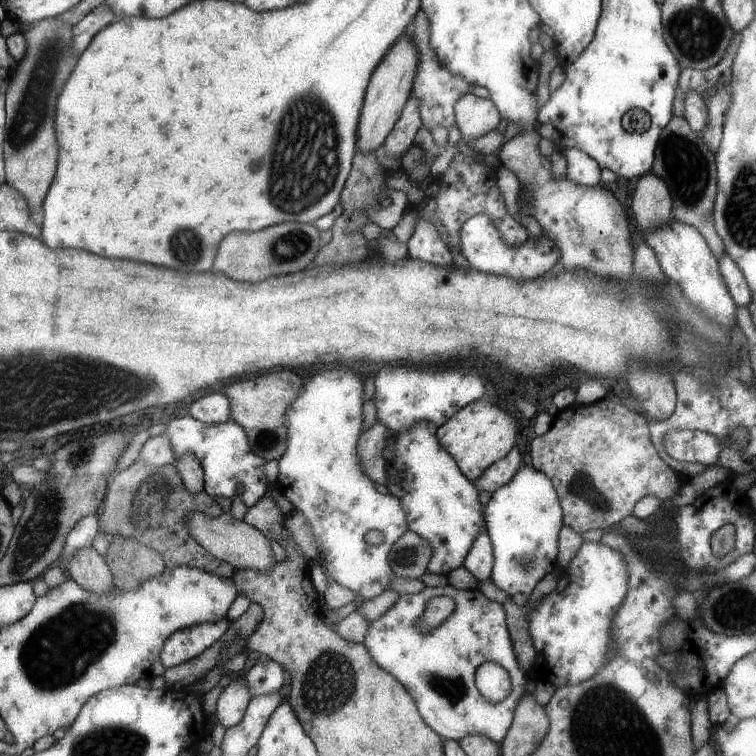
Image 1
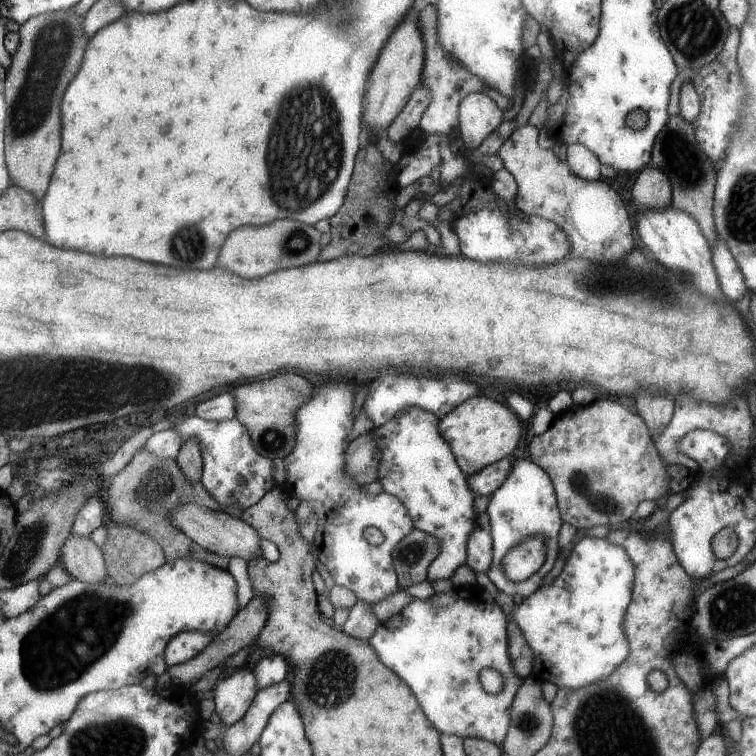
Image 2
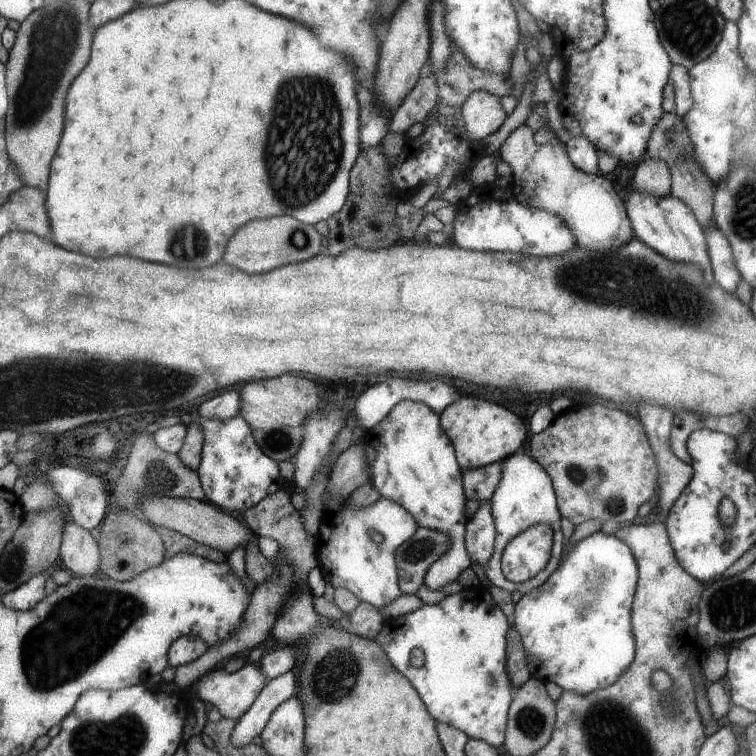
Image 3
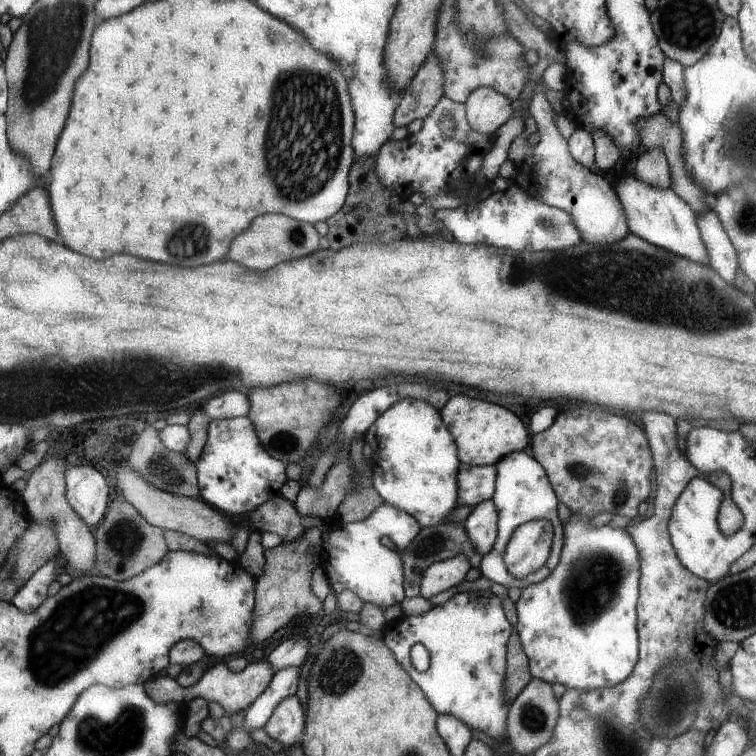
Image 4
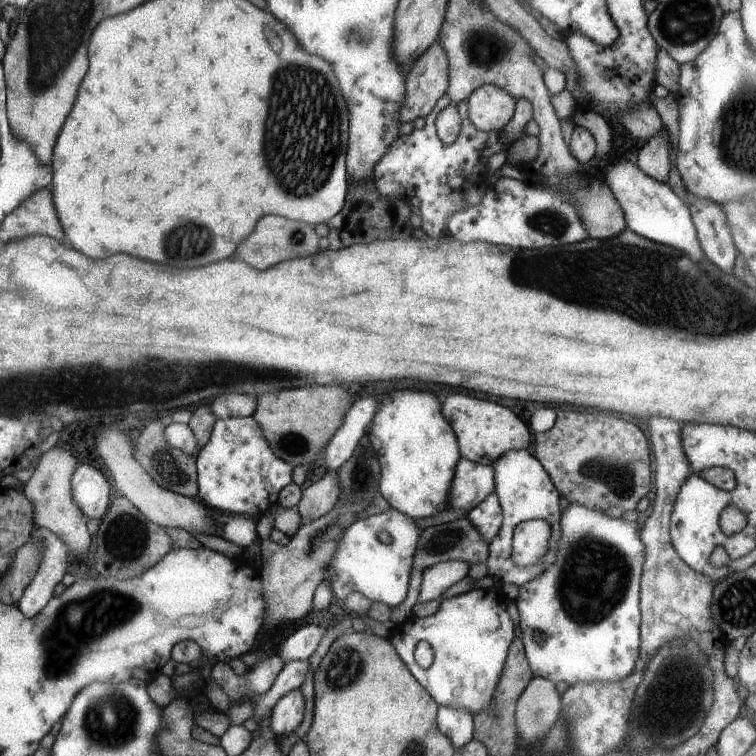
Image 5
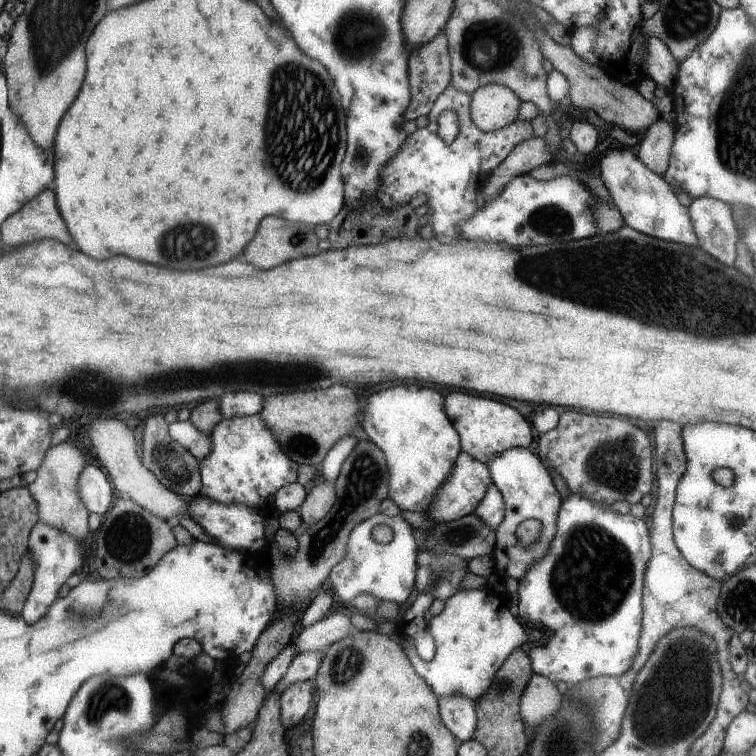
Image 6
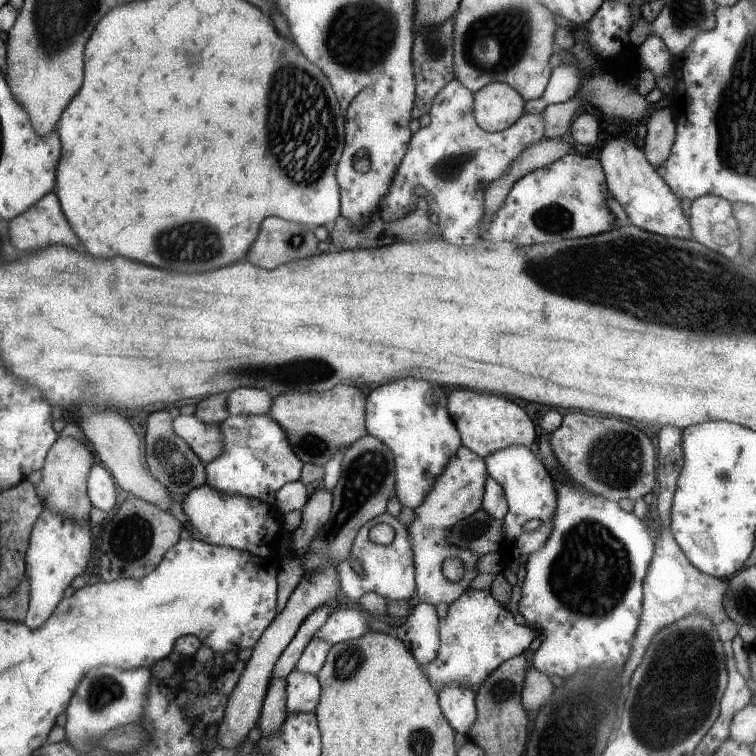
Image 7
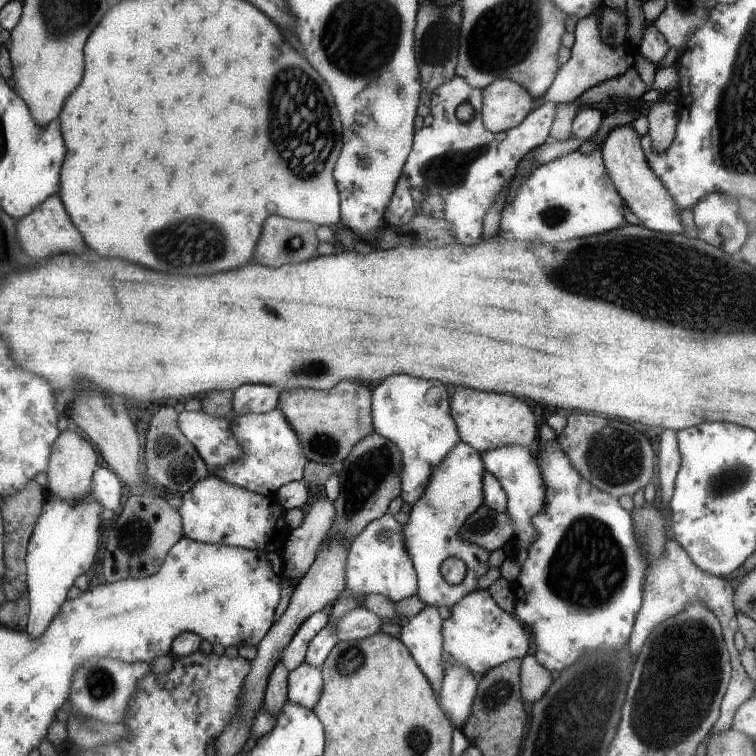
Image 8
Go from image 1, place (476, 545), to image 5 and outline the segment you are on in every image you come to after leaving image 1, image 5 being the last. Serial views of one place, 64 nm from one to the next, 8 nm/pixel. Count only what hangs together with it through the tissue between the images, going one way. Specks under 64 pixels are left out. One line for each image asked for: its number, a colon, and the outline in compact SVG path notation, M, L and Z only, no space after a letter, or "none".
2: M487 512L477 514L475 526L467 536L467 562L465 566L473 568L475 572L485 574L493 560L493 542L491 542L491 524Z
3: M483 502L479 510L465 524L465 548L473 564L485 566L495 546L495 522L491 514L491 502Z
4: M493 498L483 500L475 508L471 508L463 526L465 526L465 532L471 540L471 544L477 550L477 554L485 556L491 552L491 546L495 544L497 530L499 530L497 522L499 522L499 514L497 514Z
5: M495 490L479 506L469 510L465 518L469 518L469 522L479 530L479 534L485 538L485 542L491 542L493 536L499 532L501 520L503 520L501 504L499 504Z

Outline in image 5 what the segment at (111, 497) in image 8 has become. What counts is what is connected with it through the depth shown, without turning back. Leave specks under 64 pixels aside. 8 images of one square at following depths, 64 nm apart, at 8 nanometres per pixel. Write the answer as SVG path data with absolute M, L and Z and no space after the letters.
M79 464L79 470L71 476L71 494L87 518L101 520L105 516L111 504L109 486L111 484L107 484L105 476L89 464Z

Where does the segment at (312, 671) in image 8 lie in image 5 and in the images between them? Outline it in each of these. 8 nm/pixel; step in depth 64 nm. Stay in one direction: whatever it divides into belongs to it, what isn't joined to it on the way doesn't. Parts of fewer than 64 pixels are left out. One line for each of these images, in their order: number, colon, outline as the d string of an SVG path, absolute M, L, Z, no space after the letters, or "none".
5: M295 688L291 692L287 692L285 696L281 696L273 710L271 710L271 732L273 734L285 734L285 732L293 732L303 718L303 696L301 690Z
6: M313 678L295 682L289 688L285 688L285 692L281 694L281 718L279 718L283 730L291 730L305 718L309 704L315 700L315 694L317 684L313 682Z
7: M291 672L287 678L287 714L311 712L319 704L321 684L315 674Z

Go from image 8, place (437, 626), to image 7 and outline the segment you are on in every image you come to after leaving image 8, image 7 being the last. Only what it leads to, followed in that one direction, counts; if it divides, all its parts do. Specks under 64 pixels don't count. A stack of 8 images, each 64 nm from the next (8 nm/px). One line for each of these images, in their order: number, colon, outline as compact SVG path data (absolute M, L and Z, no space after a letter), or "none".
7: M415 602L413 610L397 630L401 640L413 654L419 666L427 666L437 658L439 652L439 616L433 604Z

